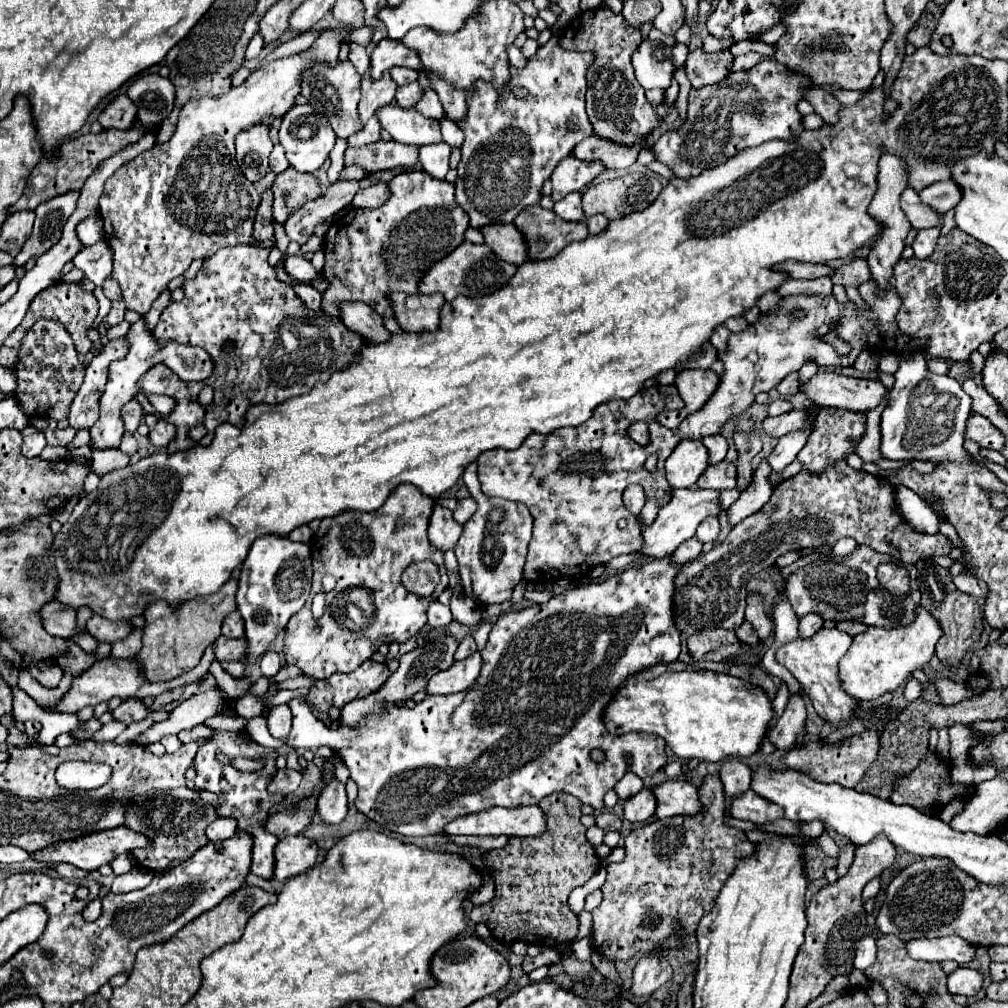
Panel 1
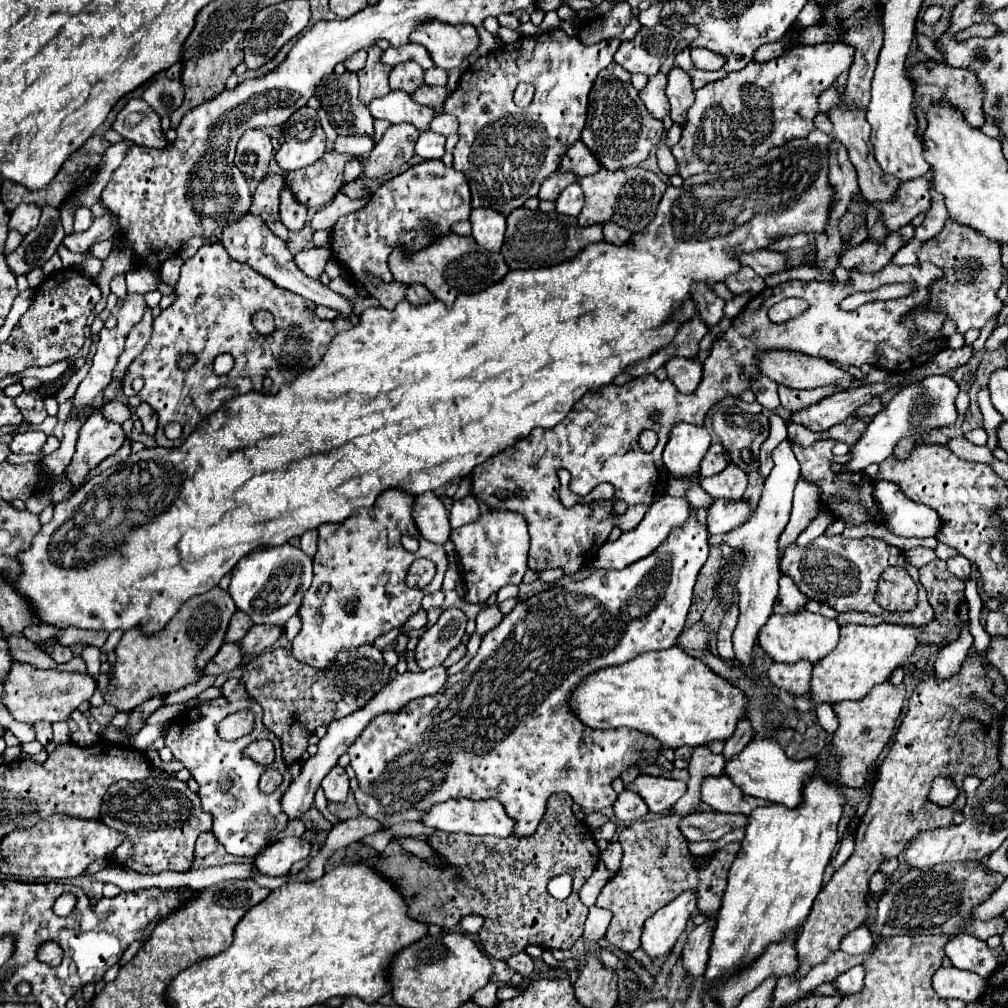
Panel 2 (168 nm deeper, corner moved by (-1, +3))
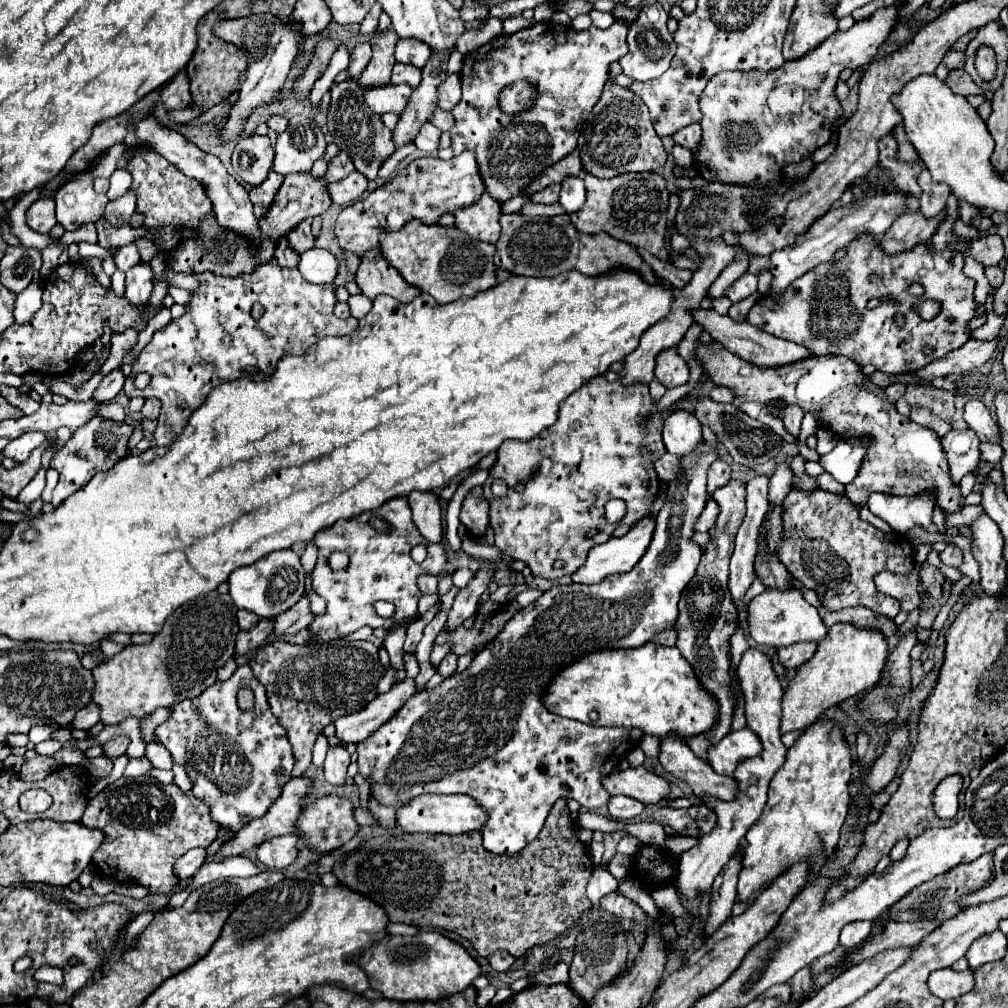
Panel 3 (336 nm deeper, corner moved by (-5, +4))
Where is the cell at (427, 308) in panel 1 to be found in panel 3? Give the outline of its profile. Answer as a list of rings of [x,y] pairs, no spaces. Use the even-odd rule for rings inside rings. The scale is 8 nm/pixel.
[[[377,249],[367,251],[361,257],[355,281],[361,293],[371,301],[377,295],[389,295],[401,303],[409,303],[419,293],[419,289],[411,289],[411,285],[407,285],[403,277],[399,277],[399,271],[391,267]]]

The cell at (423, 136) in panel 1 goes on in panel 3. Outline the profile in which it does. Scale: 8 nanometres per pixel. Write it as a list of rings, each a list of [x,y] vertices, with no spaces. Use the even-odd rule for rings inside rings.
[[[381,85],[381,87],[363,87],[363,97],[365,103],[369,105],[369,109],[373,113],[397,113],[401,115],[405,105],[407,105],[407,97],[411,95],[411,87],[409,85]]]

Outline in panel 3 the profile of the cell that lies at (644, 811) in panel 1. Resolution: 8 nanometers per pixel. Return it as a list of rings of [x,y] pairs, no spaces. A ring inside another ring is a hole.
[[[623,795],[611,797],[607,807],[609,807],[609,815],[613,819],[619,819],[619,821],[633,819],[645,809],[645,805],[641,801],[631,801],[631,797],[623,797]]]

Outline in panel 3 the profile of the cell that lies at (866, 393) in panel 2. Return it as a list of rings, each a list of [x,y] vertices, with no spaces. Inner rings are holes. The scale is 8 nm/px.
[[[969,339],[963,347],[951,351],[947,357],[933,361],[925,369],[917,371],[919,379],[935,379],[935,377],[945,377],[953,373],[967,373],[975,367],[981,367],[995,351],[997,339],[993,341],[981,341],[981,339]]]

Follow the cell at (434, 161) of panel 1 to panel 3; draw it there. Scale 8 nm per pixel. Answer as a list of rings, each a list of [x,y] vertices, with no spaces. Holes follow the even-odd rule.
[[[425,123],[425,125],[421,127],[421,131],[417,133],[417,137],[415,137],[417,149],[421,149],[421,151],[425,151],[425,153],[435,153],[437,147],[439,147],[439,135],[441,135],[441,131],[435,129],[435,125]]]

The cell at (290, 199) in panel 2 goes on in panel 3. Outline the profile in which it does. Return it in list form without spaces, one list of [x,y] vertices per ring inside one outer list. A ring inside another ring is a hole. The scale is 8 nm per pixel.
[[[311,219],[303,221],[303,225],[299,225],[299,229],[293,229],[287,239],[289,239],[291,249],[293,249],[297,255],[301,255],[303,251],[315,247],[315,237],[313,237],[313,233],[311,233]]]

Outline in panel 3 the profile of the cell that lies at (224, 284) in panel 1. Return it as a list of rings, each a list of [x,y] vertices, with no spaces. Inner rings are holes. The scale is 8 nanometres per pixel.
[[[271,261],[259,265],[251,275],[219,277],[201,273],[197,277],[201,285],[193,291],[185,315],[153,335],[125,381],[127,397],[157,397],[163,405],[155,429],[155,445],[175,441],[187,425],[187,417],[213,387],[237,377],[253,377],[255,381],[267,379],[283,355],[303,355],[319,341],[317,335],[333,335],[335,285],[309,283],[301,277],[299,269],[281,269]],[[253,303],[265,307],[261,319],[251,317]],[[137,373],[151,375],[151,383],[145,389],[135,387],[133,381]]]

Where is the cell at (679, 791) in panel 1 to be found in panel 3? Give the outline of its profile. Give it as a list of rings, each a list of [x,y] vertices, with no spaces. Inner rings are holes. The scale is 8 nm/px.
[[[629,767],[625,771],[615,771],[603,777],[603,789],[609,795],[625,795],[641,801],[643,805],[667,801],[669,783],[655,773],[645,771],[645,767]]]

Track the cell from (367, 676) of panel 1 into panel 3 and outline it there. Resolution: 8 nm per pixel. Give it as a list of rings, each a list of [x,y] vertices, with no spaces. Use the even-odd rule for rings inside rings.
[[[277,639],[255,649],[249,657],[249,667],[265,685],[269,705],[287,729],[297,759],[291,777],[301,777],[311,765],[311,749],[319,731],[337,717],[363,709],[377,695],[377,683],[383,677],[377,647],[371,641],[335,639],[329,643],[293,645]],[[285,673],[297,673],[299,677],[283,677]]]

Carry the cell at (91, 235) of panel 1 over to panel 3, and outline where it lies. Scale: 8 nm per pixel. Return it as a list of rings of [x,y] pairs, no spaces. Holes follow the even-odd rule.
[[[81,173],[69,179],[57,193],[57,221],[65,227],[65,231],[75,231],[85,223],[95,223],[103,217],[107,195],[99,195],[93,191],[93,175]]]

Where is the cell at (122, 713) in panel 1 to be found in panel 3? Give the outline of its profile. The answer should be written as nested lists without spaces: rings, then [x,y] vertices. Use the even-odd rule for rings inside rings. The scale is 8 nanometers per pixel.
[[[89,703],[87,707],[83,707],[83,709],[75,715],[71,727],[73,727],[73,729],[91,729],[91,727],[97,725],[97,723],[99,723],[99,707],[95,707],[95,705]]]

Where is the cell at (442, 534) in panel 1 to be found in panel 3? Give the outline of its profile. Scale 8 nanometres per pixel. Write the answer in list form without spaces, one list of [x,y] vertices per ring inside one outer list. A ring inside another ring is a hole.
[[[415,491],[407,495],[409,507],[413,511],[413,523],[419,529],[419,533],[427,541],[439,543],[443,539],[441,531],[441,507],[439,507],[439,497],[435,493],[423,493]]]

